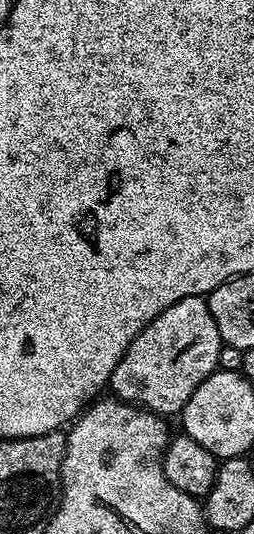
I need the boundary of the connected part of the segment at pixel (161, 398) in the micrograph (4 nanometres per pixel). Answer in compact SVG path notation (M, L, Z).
M185 297L169 305L161 317L133 337L129 349L125 349L121 361L117 361L117 369L113 369L110 390L115 390L112 391L114 398L134 403L155 415L178 416L189 397L193 397L197 385L217 370L224 345L206 298Z

